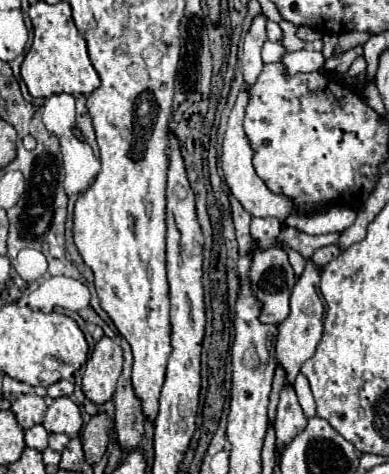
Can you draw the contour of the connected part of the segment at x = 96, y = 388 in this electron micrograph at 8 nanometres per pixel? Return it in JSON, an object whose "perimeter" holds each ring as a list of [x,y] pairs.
{"perimeter":[[[103,337],[95,345],[95,351],[85,365],[85,375],[81,385],[85,397],[95,405],[103,405],[109,399],[113,399],[121,367],[123,367],[121,347],[113,339]]]}

